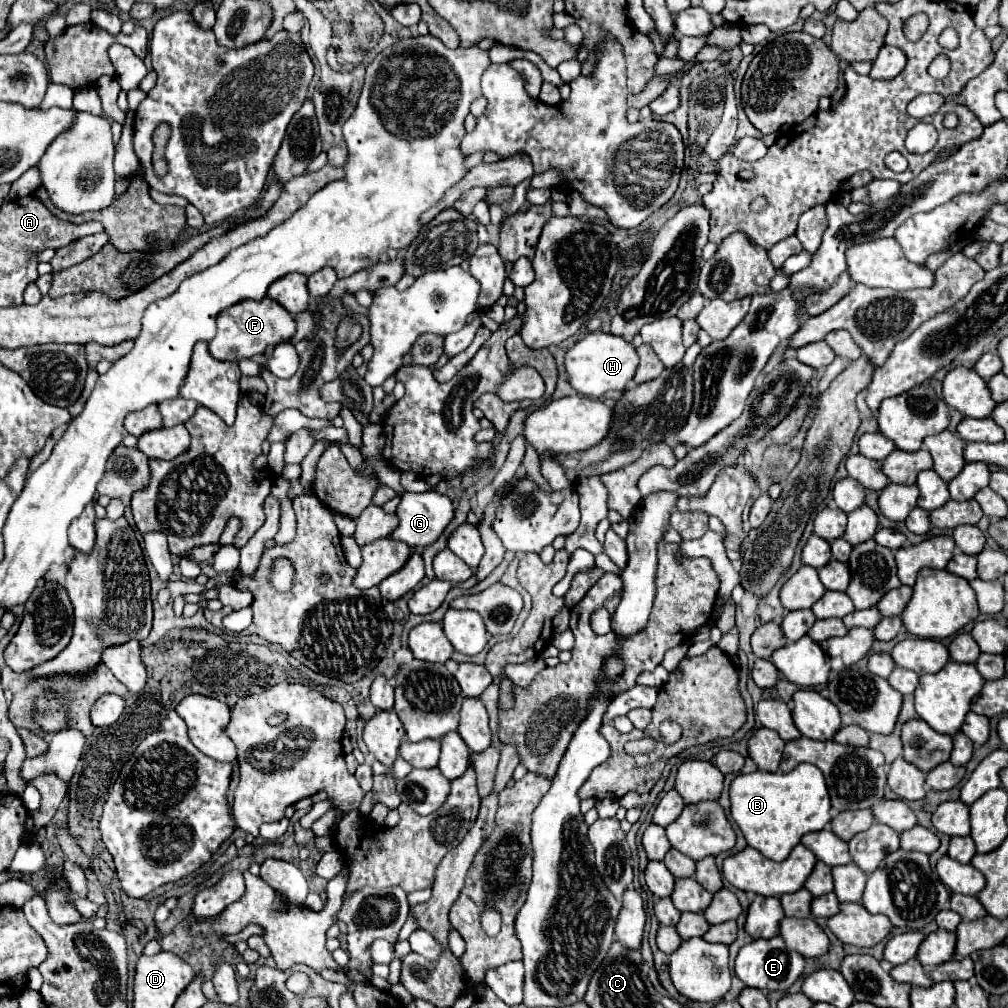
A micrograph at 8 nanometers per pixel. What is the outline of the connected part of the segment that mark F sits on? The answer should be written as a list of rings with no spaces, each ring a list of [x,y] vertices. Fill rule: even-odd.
[[[265,296],[261,302],[237,302],[237,306],[231,306],[217,316],[217,334],[209,342],[209,352],[217,360],[239,362],[243,358],[257,358],[269,346],[291,342],[295,332],[297,324],[293,316],[279,302],[273,302],[273,298]]]

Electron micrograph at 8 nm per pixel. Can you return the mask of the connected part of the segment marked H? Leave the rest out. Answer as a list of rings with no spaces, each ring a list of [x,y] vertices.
[[[601,330],[589,332],[565,352],[565,370],[569,374],[569,384],[579,394],[589,398],[599,398],[607,390],[625,390],[627,382],[637,370],[637,364],[637,352],[629,342],[625,342],[621,336],[613,336]]]

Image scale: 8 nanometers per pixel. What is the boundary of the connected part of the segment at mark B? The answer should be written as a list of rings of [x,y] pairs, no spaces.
[[[801,764],[789,774],[763,770],[753,774],[739,774],[731,782],[729,796],[731,816],[741,828],[747,844],[777,862],[789,856],[803,834],[823,830],[831,820],[831,802],[825,778],[817,766],[809,764]]]

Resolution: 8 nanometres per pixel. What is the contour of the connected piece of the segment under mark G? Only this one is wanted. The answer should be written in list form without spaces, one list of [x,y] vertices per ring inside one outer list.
[[[435,490],[421,494],[405,492],[401,494],[396,514],[399,525],[391,537],[417,548],[427,546],[441,536],[453,518],[453,504],[445,494]]]

